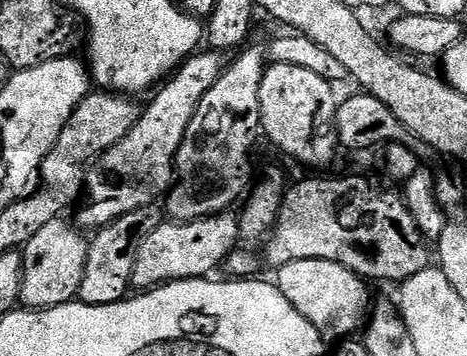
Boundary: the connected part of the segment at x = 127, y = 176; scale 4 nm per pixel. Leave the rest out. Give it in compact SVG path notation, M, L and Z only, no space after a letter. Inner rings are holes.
M201 49L177 68L172 78L156 92L158 95L150 101L149 108L140 112L131 133L121 143L104 151L85 172L87 198L80 204L81 212L75 218L78 228L96 233L119 217L135 213L135 209L154 206L157 198L161 194L162 198L174 186L177 154L179 145L183 145L187 125L191 125L191 117L195 117L195 109L199 101L203 101L203 93L219 81L226 66L227 59L222 52Z

